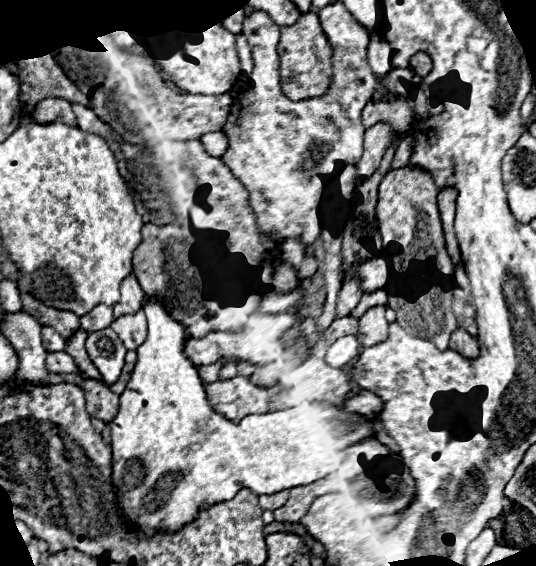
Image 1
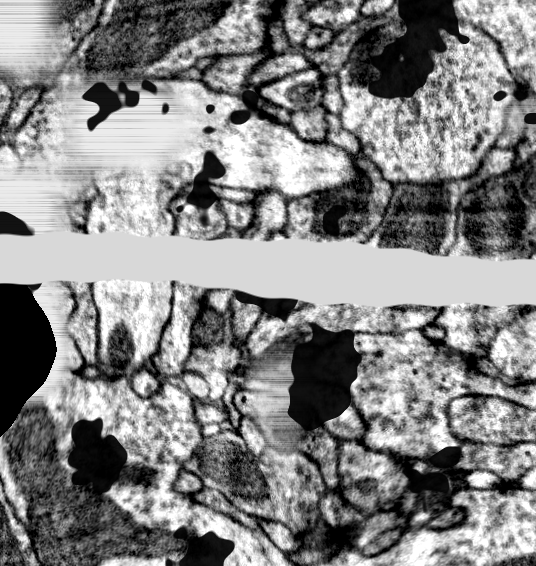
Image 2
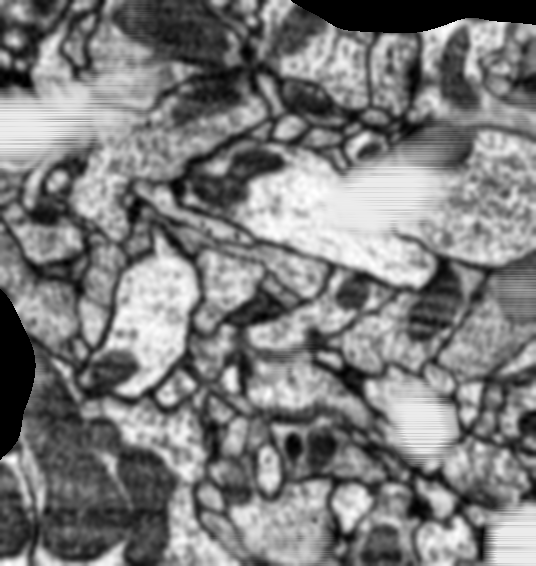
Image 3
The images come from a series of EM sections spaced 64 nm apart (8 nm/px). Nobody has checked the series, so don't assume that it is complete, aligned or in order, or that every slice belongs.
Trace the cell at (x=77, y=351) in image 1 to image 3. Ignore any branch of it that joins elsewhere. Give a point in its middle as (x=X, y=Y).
(x=317, y=138)

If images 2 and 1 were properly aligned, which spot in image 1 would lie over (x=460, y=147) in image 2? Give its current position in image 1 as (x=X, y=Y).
(x=89, y=160)

